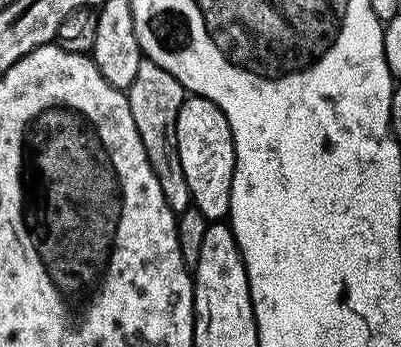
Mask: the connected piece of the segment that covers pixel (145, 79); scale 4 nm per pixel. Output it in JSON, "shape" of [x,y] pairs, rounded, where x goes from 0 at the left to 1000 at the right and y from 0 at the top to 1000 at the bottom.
{"shape":[[[359,164],[344,187],[334,233],[314,254],[314,271],[344,395],[354,395],[354,429],[364,429],[364,452],[394,510],[394,536],[404,542],[404,568],[414,568],[414,591],[431,614],[461,608],[479,594],[479,559],[474,533],[464,533],[464,499],[454,499],[439,392],[444,314],[454,314],[464,282],[459,251],[424,210],[414,210],[404,187],[384,187],[384,176]]]}

